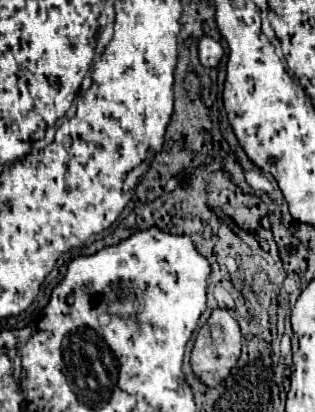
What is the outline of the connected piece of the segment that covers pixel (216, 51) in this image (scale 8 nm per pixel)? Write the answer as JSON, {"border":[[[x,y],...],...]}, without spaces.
{"border":[[[204,36],[200,40],[200,44],[198,44],[198,52],[200,52],[200,64],[202,66],[216,68],[218,62],[220,62],[220,58],[222,58],[222,54],[224,54],[224,48],[216,40]]]}

